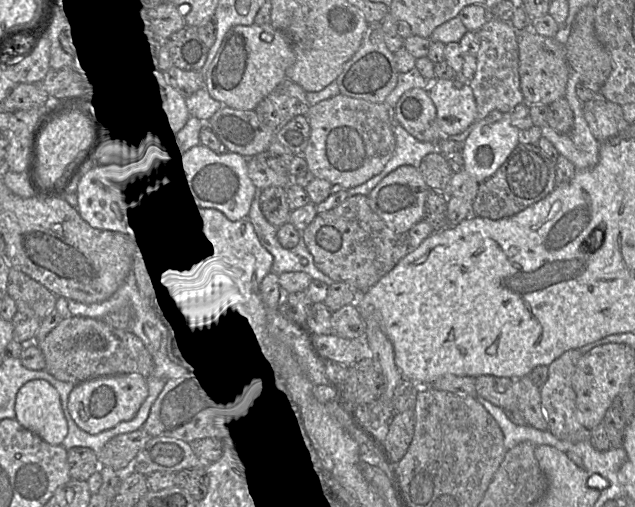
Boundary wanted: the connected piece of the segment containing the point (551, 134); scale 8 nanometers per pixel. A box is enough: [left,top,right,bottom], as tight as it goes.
[541,66,600,169]

